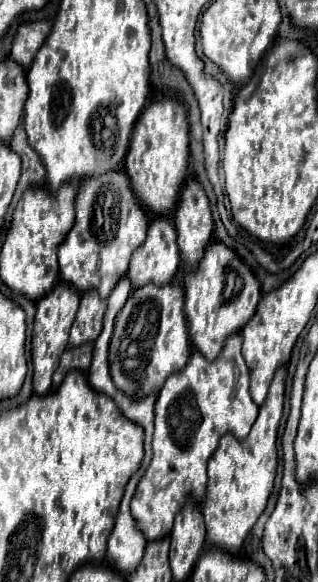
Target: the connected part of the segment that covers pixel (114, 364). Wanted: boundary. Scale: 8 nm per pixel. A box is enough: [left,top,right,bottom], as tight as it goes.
[108,282,192,398]

